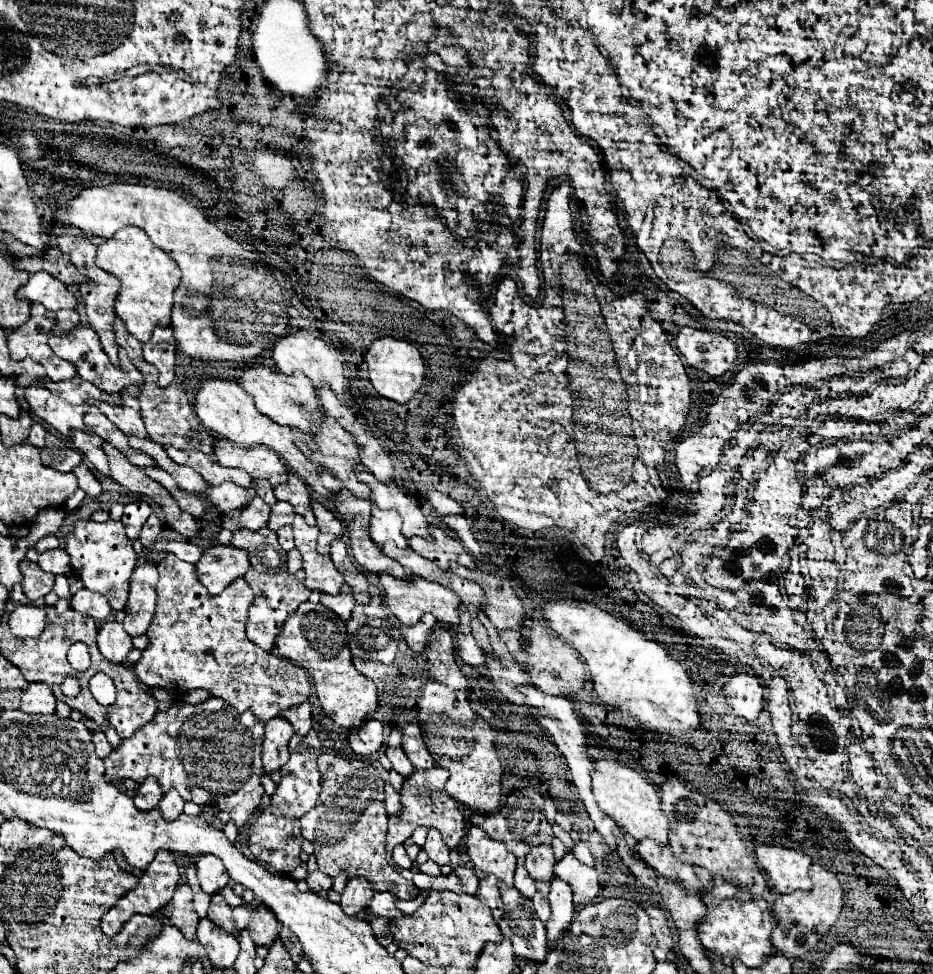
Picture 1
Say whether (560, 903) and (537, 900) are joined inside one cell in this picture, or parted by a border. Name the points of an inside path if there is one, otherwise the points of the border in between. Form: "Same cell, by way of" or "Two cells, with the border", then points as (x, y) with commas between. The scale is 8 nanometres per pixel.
Two cells, with the border (544, 922), (549, 921), (549, 917), (551, 917), (551, 904), (548, 896)

